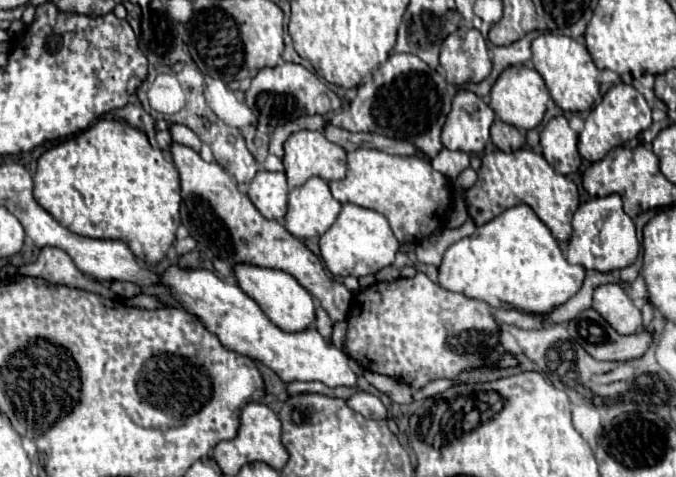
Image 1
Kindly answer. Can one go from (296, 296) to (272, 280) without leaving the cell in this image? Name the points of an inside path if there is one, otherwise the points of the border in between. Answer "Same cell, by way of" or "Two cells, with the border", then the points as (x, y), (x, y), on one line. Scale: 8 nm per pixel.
Same cell, by way of (295, 288)

